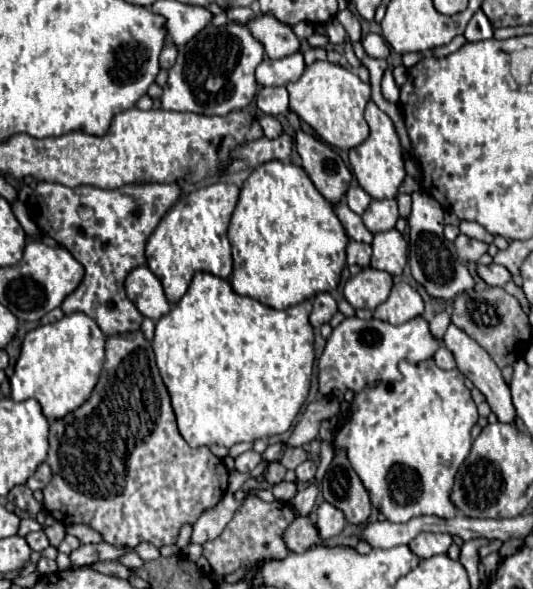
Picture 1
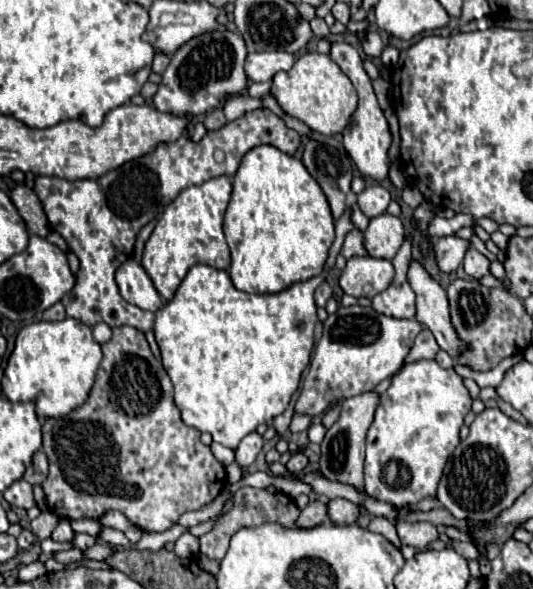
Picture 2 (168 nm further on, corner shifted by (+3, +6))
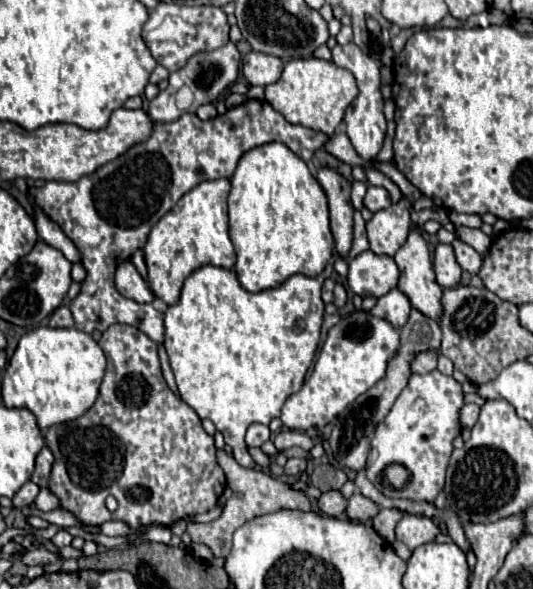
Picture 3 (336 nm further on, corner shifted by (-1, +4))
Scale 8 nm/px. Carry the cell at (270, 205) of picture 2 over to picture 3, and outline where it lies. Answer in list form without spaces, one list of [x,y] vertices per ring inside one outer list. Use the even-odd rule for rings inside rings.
[[[270,142],[252,148],[240,158],[236,172],[230,178],[230,186],[228,231],[238,256],[234,270],[244,290],[260,292],[280,286],[292,274],[318,276],[324,270],[334,250],[334,238],[328,226],[328,200],[322,186],[310,174],[306,162],[300,156],[296,156],[282,142]]]

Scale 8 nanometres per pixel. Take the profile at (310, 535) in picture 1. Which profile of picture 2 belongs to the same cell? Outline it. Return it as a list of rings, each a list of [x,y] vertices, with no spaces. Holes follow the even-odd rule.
[[[316,500],[316,502],[310,502],[298,516],[296,520],[296,528],[316,528],[320,524],[326,524],[328,522],[328,514],[326,514],[326,504]]]

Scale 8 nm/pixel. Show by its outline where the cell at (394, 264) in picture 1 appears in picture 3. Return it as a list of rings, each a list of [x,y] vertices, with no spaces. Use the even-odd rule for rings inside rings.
[[[402,198],[398,204],[374,212],[372,220],[366,224],[372,252],[394,256],[396,250],[406,242],[412,224],[410,206],[411,202]]]

